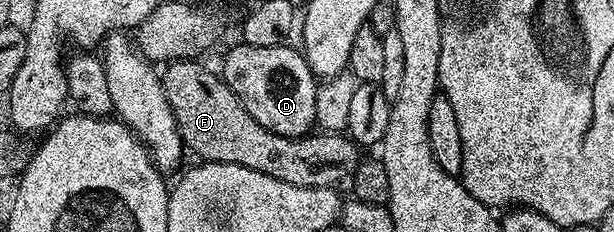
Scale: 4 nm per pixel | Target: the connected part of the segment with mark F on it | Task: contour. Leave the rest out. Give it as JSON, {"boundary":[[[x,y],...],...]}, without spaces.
{"boundary":[[[176,59],[162,73],[165,97],[176,115],[182,142],[189,152],[194,151],[205,161],[244,165],[293,186],[331,188],[354,173],[362,154],[349,136],[325,131],[309,133],[305,137],[274,133],[252,117],[219,74],[213,74],[200,64],[194,59]]]}

